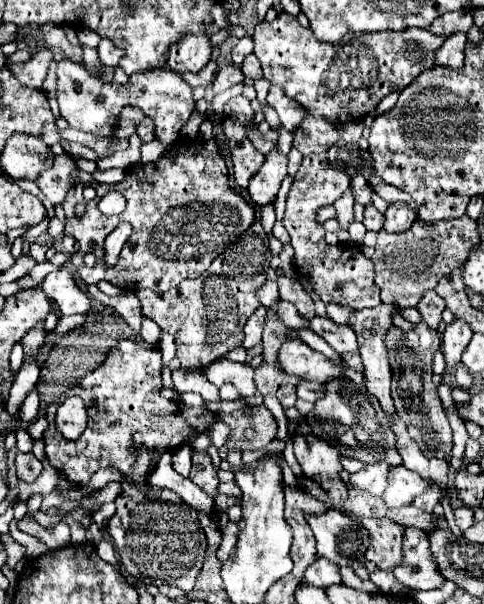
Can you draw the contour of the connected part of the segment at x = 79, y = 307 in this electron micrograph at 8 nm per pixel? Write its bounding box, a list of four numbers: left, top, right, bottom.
[42,268,90,314]

